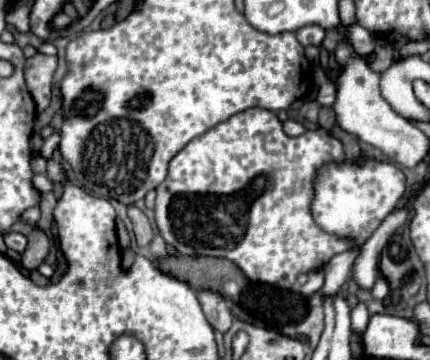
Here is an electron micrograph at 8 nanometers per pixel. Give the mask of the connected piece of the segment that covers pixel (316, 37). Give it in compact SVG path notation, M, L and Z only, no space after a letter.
M311 24L311 26L303 26L295 34L297 34L297 40L303 46L319 46L323 42L323 38L325 38L325 28L321 28L317 24Z

